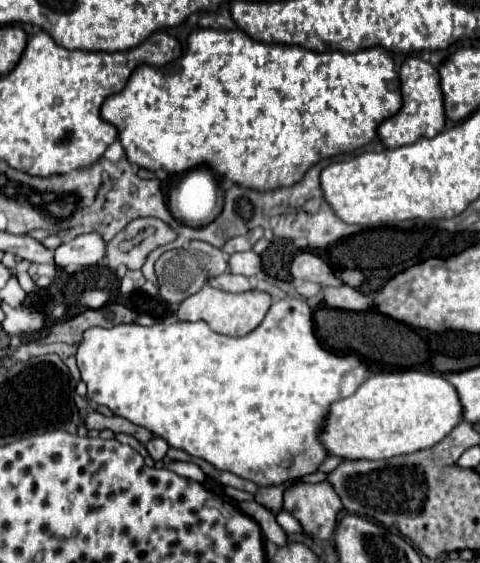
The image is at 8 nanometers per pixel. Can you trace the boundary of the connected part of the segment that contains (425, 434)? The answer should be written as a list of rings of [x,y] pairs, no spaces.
[[[422,371],[380,373],[368,377],[354,395],[330,405],[320,443],[328,455],[346,461],[388,459],[436,445],[462,421],[456,389],[440,375]]]

